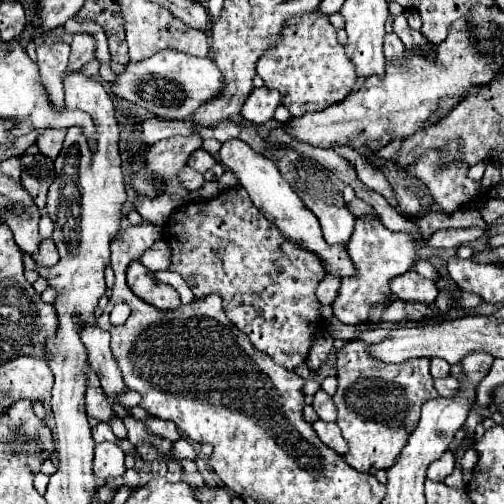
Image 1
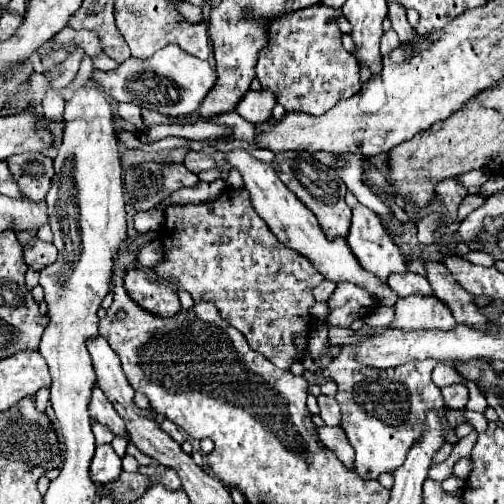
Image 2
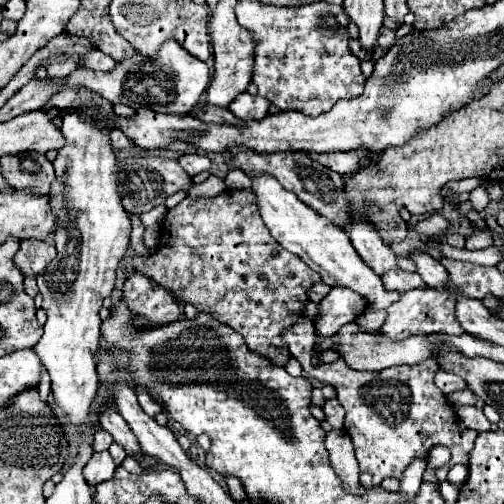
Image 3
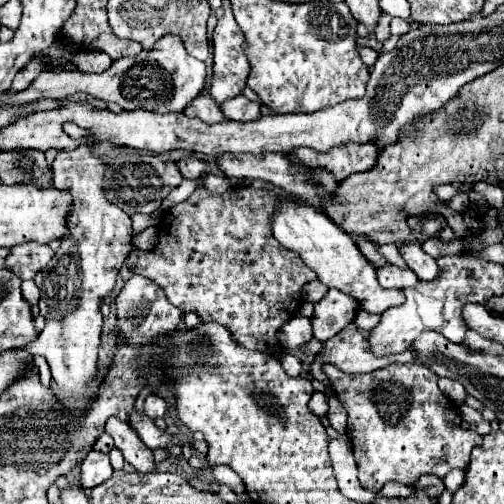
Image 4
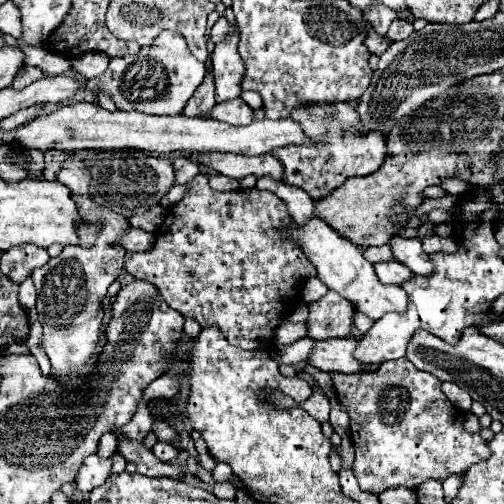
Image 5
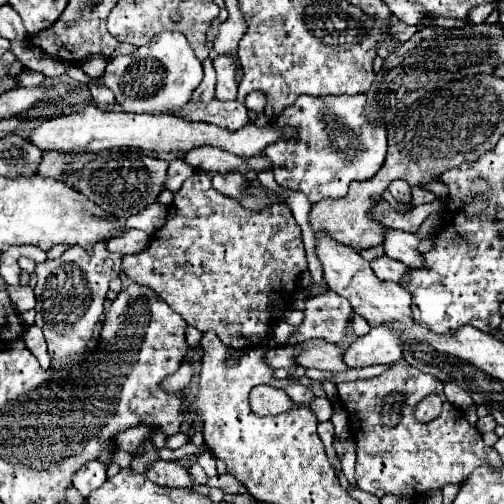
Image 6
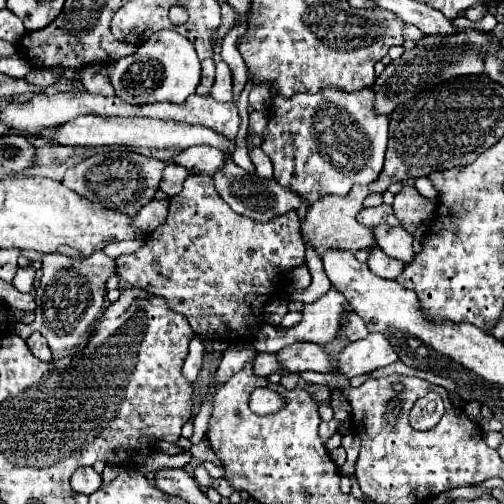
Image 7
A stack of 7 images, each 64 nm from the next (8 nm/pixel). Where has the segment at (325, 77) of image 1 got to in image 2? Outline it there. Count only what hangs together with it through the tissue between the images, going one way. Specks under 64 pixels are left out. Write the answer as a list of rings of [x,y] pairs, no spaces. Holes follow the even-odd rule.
[[[322,4],[284,14],[270,24],[270,42],[260,52],[256,64],[256,78],[262,88],[272,90],[278,102],[288,112],[324,114],[340,100],[354,96],[360,84],[360,66],[356,58],[342,48],[342,32],[336,26],[340,10],[324,8]]]

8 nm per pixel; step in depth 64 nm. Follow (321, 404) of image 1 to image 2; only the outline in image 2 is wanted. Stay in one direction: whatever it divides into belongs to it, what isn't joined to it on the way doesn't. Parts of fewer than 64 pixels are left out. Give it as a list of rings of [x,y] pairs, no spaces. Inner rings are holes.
[[[320,394],[318,396],[318,406],[320,406],[320,418],[324,420],[324,424],[330,424],[330,426],[340,424],[340,408],[338,408],[334,398]]]

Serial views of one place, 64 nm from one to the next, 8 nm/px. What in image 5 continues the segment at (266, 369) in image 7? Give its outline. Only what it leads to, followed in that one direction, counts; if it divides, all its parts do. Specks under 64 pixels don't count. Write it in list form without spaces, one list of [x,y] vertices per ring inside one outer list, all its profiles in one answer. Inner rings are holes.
[[[302,338],[296,344],[280,346],[276,352],[272,352],[272,358],[276,358],[276,362],[280,362],[280,364],[302,366],[306,362],[306,358],[310,356],[312,348],[314,348],[314,342],[310,338]]]

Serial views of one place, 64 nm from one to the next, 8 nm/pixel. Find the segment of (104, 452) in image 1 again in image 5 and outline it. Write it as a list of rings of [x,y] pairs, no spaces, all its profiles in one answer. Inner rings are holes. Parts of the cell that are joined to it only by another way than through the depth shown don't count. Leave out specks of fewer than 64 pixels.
[[[90,454],[84,464],[80,466],[78,474],[76,474],[76,484],[78,484],[78,490],[82,492],[90,492],[94,490],[96,486],[104,484],[108,480],[108,476],[112,474],[110,472],[110,466],[112,462],[108,458],[100,458],[98,454]]]

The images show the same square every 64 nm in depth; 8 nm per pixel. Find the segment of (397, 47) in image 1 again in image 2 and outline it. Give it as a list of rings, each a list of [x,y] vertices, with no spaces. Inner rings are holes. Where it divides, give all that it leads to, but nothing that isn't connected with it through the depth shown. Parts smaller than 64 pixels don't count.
[[[388,30],[388,32],[384,32],[384,36],[382,36],[382,46],[380,46],[380,52],[382,52],[382,56],[388,56],[392,50],[396,50],[400,46],[400,42],[398,42],[398,36],[396,36],[396,32],[394,30]]]

